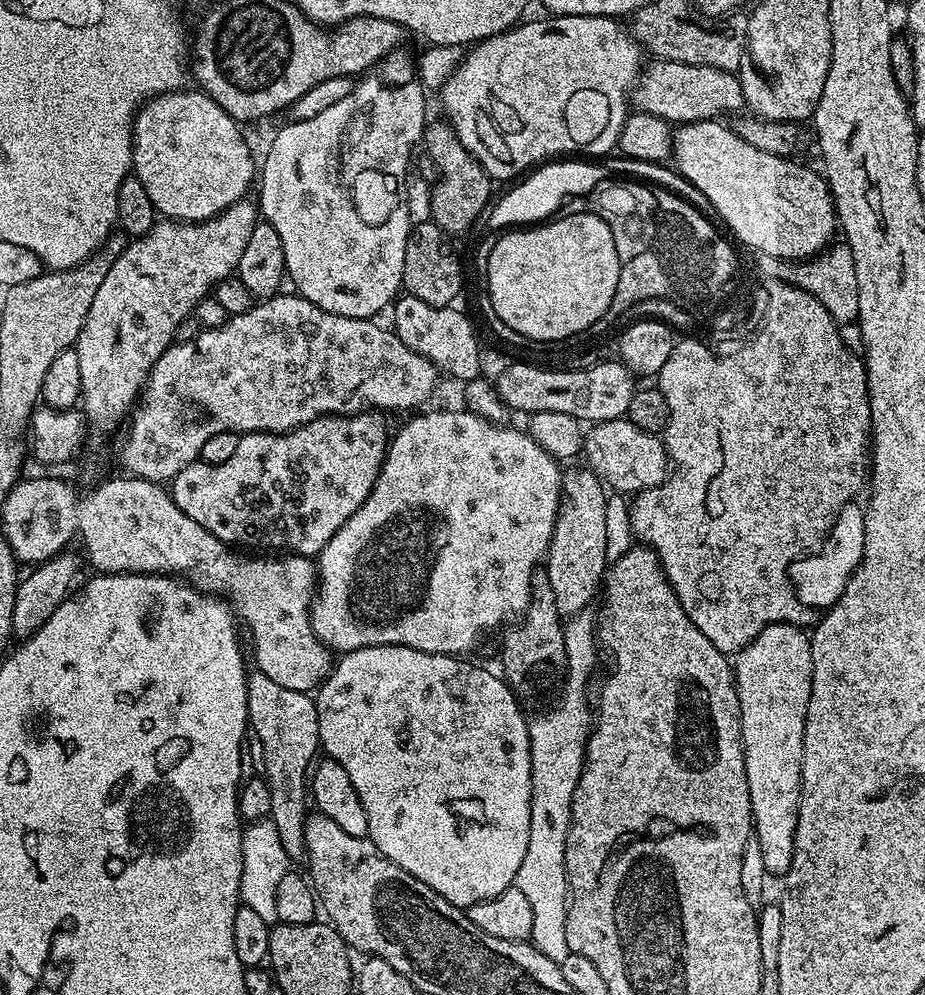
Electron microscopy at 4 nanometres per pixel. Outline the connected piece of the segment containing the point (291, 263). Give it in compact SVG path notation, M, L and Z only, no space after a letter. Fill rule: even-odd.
M404 50L389 52L383 60L377 62L375 68L363 73L353 83L350 94L346 94L346 98L342 98L342 102L334 102L334 106L322 110L322 114L318 114L315 118L306 118L306 122L293 120L285 123L285 128L277 130L276 137L273 138L272 145L269 146L268 153L264 156L264 164L262 160L262 167L258 172L258 188L260 184L258 212L270 226L274 226L274 230L278 230L278 238L282 238L287 279L290 284L292 280L293 286L296 287L293 289L299 295L305 296L310 302L314 302L314 306L318 306L330 314L359 320L376 318L379 317L378 314L384 307L387 309L401 295L404 282L406 242L409 232L414 227L408 213L407 180L414 153L424 138L426 127L424 95L426 95L426 89L416 75L416 60L408 57Z

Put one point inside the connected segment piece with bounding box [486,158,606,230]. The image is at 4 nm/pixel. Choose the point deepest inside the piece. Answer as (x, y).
(542, 193)

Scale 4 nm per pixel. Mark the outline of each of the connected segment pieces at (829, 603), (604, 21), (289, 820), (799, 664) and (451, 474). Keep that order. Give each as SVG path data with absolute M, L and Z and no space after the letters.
M853 502L842 506L838 510L836 521L832 523L832 529L824 537L824 543L811 554L805 554L792 561L788 568L788 580L792 589L796 591L796 597L808 608L813 610L827 610L833 608L846 590L848 580L859 566L860 559L864 557L864 508L859 503Z
M552 16L547 19L532 20L529 24L517 23L515 26L507 28L505 32L499 32L497 36L491 36L471 45L463 53L460 66L454 70L452 77L438 92L441 102L444 103L445 114L443 113L443 115L446 117L447 123L452 125L462 146L466 146L466 150L470 150L472 157L488 171L488 175L496 182L508 179L511 181L513 178L527 173L533 166L539 165L549 158L559 157L561 154L583 154L588 158L600 158L596 156L604 156L611 148L613 151L619 145L622 126L630 115L630 93L635 89L636 81L640 79L642 71L642 63L640 64L642 49L633 40L631 31L625 25L623 28L620 25L623 23L611 16Z
M259 670L248 673L248 722L255 739L262 746L263 779L270 786L270 802L272 803L271 822L278 830L282 846L288 855L289 861L303 861L306 853L304 851L304 821L310 815L310 769L321 751L320 735L318 734L318 710L316 701L309 693L298 690L286 690L286 686L278 686L271 678L266 678Z
M794 624L766 626L741 652L735 653L734 671L754 838L762 846L765 873L783 878L794 858L794 834L800 809L804 727L812 689L809 633Z
M459 410L459 411L460 411L460 412L424 412L424 411L421 411L421 412L420 412L420 413L419 413L419 414L416 414L416 415L420 415L420 414L421 414L421 416L416 416L416 417L414 417L414 418L413 418L413 420L408 420L408 421L406 421L406 422L405 422L405 424L404 424L404 425L402 425L402 426L401 426L401 428L400 428L400 429L398 429L398 430L397 430L397 432L396 432L396 429L395 429L395 432L394 432L394 435L393 435L393 436L392 436L392 437L391 437L391 439L389 439L389 441L388 441L388 453L387 453L387 454L386 454L386 455L385 455L385 456L384 456L384 461L383 461L383 462L382 462L382 466L381 466L381 467L380 467L380 473L379 473L379 474L378 474L378 478L377 478L377 479L376 479L376 481L375 481L375 482L374 482L374 490L370 490L370 496L369 496L369 497L368 497L368 498L366 498L366 502L362 502L362 506L358 506L358 510L354 510L354 514L350 514L350 518L349 518L349 519L348 519L348 521L347 521L347 522L346 522L346 526L342 526L342 530L338 530L338 534L334 534L334 538L330 538L330 542L326 542L326 546L325 546L325 547L324 547L324 548L323 548L323 549L322 549L322 551L320 551L320 555L319 555L319 557L318 557L318 583L317 583L317 585L316 585L316 594L315 594L315 596L313 596L313 598L312 598L312 610L311 610L311 614L312 614L312 629L313 629L313 630L314 630L314 634L315 634L315 635L316 635L316 636L317 636L317 637L318 637L318 639L320 639L320 640L321 640L321 641L322 641L322 642L323 642L323 644L325 644L325 645L326 645L326 647L328 647L328 648L329 648L329 649L330 649L330 650L331 650L331 651L332 651L332 652L333 652L333 653L336 653L336 654L343 654L343 653L346 653L346 652L353 652L353 651L354 651L354 650L362 650L362 649L363 649L363 648L369 648L369 647L370 647L370 646L378 646L378 645L379 645L379 644L393 644L393 645L394 645L394 646L410 646L410 647L411 647L411 648L413 648L413 649L414 649L414 650L422 650L422 651L423 651L423 652L442 652L442 653L445 653L445 654L468 654L468 651L470 651L470 650L471 650L471 648L472 648L472 647L474 647L474 646L475 646L475 644L476 644L476 639L478 639L478 638L479 638L479 636L480 636L480 635L482 635L482 634L483 634L483 632L484 632L484 631L486 631L486 630L487 630L487 628L496 628L496 627L498 627L498 626L499 626L499 624L504 624L504 623L505 623L505 624L504 624L504 625L507 625L507 624L508 624L508 623L509 623L509 622L512 622L512 621L515 621L515 620L516 620L516 619L517 619L517 618L519 618L519 617L521 617L521 616L523 616L523 615L524 615L524 611L525 611L525 610L526 610L526 609L527 609L527 608L528 608L528 598L529 598L529 594L531 594L531 592L532 592L532 577L533 577L533 576L535 576L535 575L537 575L537 572L538 572L538 569L539 569L539 568L536 568L536 567L538 567L538 566L539 566L539 564L540 564L540 567L541 567L541 565L543 565L543 564L544 564L544 563L545 563L545 560L546 560L546 557L547 557L547 555L548 555L548 547L549 547L549 546L550 546L550 542L551 542L551 541L552 541L552 535L553 535L553 534L554 534L554 526L555 526L555 525L556 525L556 519L557 519L557 518L558 518L558 510L559 510L559 509L560 509L560 494L561 494L561 492L563 492L563 491L564 491L564 472L563 472L563 471L562 471L562 464L561 464L561 461L559 461L559 460L557 460L557 459L556 459L556 457L554 457L554 456L551 456L551 454L549 454L549 453L548 453L548 451L547 451L547 450L545 450L545 448L543 448L543 447L542 447L542 445L540 445L540 444L539 444L539 443L538 443L538 441L537 441L537 440L535 440L535 438L533 438L533 436L529 436L529 435L528 435L528 433L527 433L527 431L524 431L524 430L521 430L521 429L520 429L520 432L519 432L519 430L518 430L518 429L516 429L516 428L512 428L512 427L513 427L513 426L505 426L505 425L503 425L503 424L495 424L495 422L494 422L494 421L493 421L493 420L487 420L487 418L486 418L486 417L484 417L484 416L479 416L479 415L478 415L478 414L474 414L474 413L473 413L473 412L469 412L469 411L467 411L467 410Z

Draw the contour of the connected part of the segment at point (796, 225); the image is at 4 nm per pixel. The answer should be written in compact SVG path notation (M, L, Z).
M719 119L699 120L693 124L681 124L675 129L672 138L672 156L676 164L680 167L680 172L712 203L712 208L718 215L724 219L724 224L745 244L746 247L752 248L753 253L765 252L774 255L775 258L782 258L792 261L806 261L811 257L818 256L825 251L833 243L832 235L837 235L838 221L836 218L836 205L832 203L832 192L828 188L827 179L819 171L816 172L812 168L807 168L804 164L795 164L795 159L786 156L775 156L774 154L766 154L766 150L758 150L758 146L750 146L750 142L746 142L731 127L720 124Z

